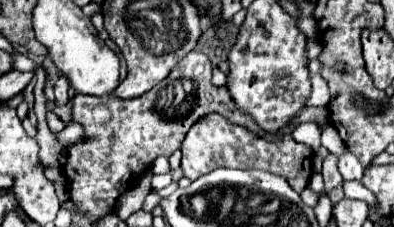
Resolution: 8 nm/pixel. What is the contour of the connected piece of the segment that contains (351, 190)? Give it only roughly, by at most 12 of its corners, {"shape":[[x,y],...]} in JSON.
{"shape":[[344,181],[346,197],[366,201],[376,209],[376,195],[360,181]]}

